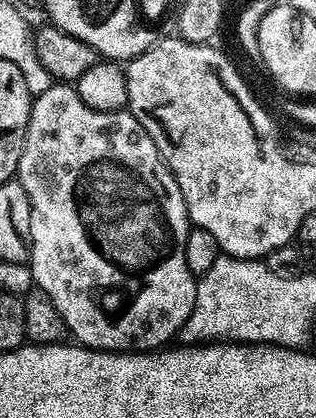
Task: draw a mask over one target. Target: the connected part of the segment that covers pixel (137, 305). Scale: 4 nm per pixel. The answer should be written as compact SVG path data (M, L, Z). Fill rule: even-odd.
M54 84L33 97L16 174L30 200L32 281L62 312L69 335L90 350L151 352L167 347L194 308L198 278L186 264L188 209L146 128L127 109L98 112L82 104L75 85Z

